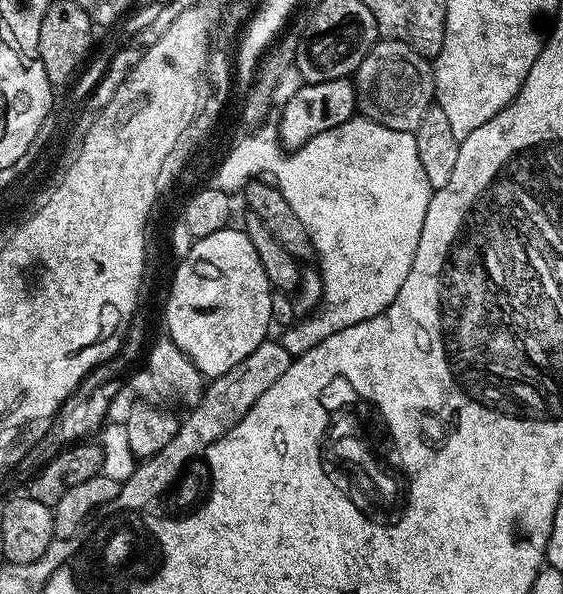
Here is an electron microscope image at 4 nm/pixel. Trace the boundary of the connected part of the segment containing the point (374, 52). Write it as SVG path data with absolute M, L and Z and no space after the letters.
M378 38L375 46L367 53L367 57L363 57L363 61L357 66L351 82L353 88L357 90L357 111L366 119L379 125L387 125L387 129L416 132L419 121L423 121L423 113L427 113L427 109L435 103L433 63L398 39Z

